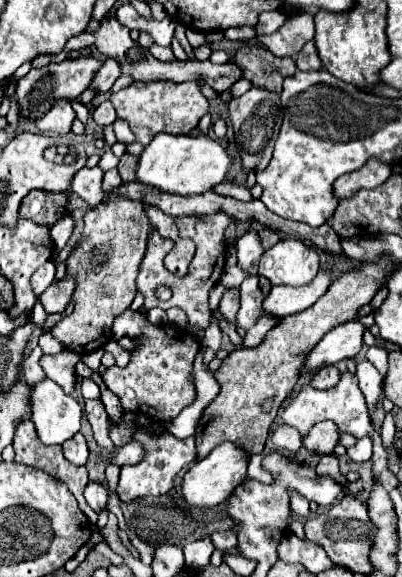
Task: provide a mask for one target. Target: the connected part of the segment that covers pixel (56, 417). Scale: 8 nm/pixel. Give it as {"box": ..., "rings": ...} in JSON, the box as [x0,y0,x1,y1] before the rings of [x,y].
{"box":[30,378,82,444],"rings":[[[48,378],[30,390],[30,410],[44,444],[62,444],[80,430],[82,406]]]}

